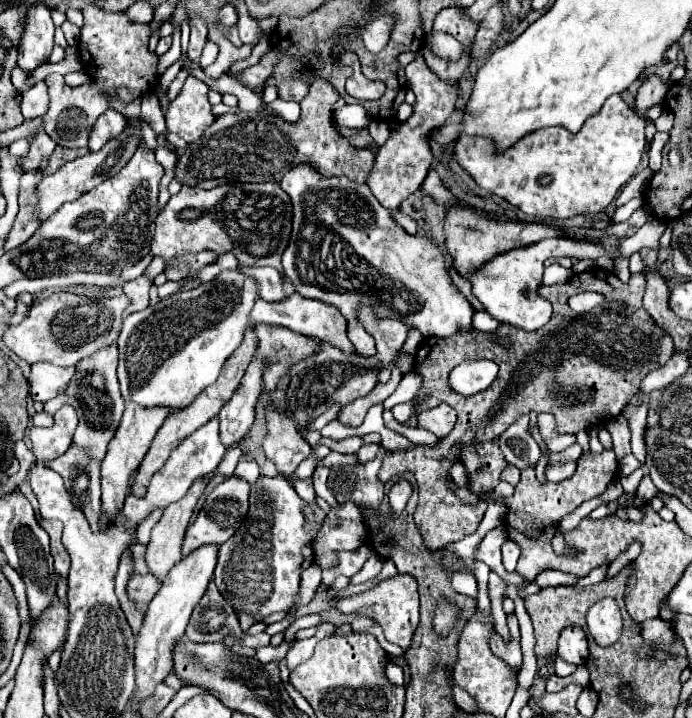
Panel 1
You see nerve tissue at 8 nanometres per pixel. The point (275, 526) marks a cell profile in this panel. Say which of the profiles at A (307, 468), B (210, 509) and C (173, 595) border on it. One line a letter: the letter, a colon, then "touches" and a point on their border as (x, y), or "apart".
A: touches (287, 479)
B: touches (243, 519)
C: touches (216, 563)

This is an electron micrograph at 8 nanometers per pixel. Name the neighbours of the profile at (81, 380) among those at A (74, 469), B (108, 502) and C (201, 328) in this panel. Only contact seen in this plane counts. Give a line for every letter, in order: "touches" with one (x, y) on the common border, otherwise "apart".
A: touches (86, 452)
B: touches (114, 433)
C: touches (121, 395)

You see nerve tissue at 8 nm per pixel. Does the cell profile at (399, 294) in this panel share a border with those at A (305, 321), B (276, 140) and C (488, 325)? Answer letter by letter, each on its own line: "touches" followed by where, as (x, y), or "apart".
A: touches (339, 312)
B: touches (322, 174)
C: touches (472, 320)

